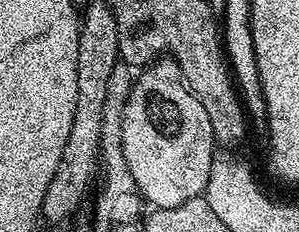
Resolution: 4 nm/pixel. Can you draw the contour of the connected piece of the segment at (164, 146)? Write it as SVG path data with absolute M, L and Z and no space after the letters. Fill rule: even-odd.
M159 58L139 75L142 76L135 81L134 88L126 99L126 108L122 111L122 124L120 124L128 169L131 170L137 190L151 203L149 205L151 208L184 205L184 201L199 198L208 185L208 177L212 173L212 165L216 158L212 121L204 105L180 78L178 64L173 59Z

